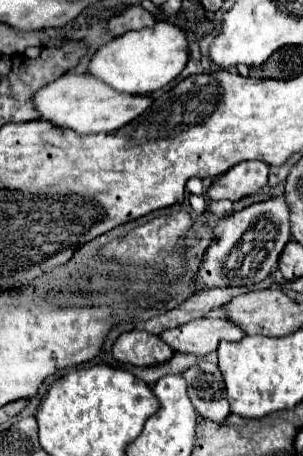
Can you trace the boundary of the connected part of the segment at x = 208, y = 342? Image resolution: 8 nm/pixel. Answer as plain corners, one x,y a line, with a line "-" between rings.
194,319
180,327
166,329
160,337
176,353
190,353
200,359
216,351
222,339
240,341
244,337
244,331
240,331
228,319

